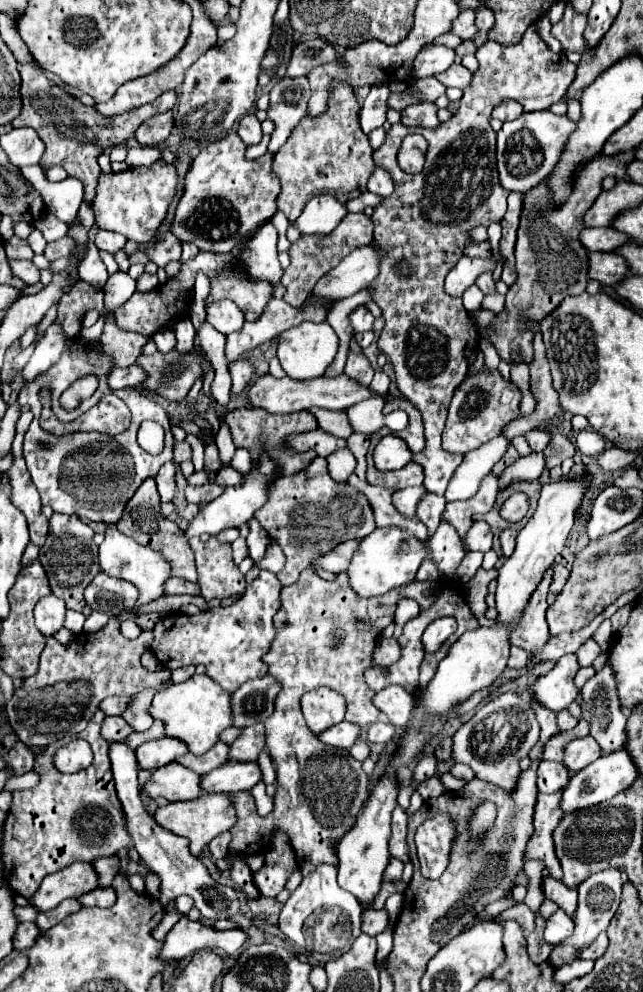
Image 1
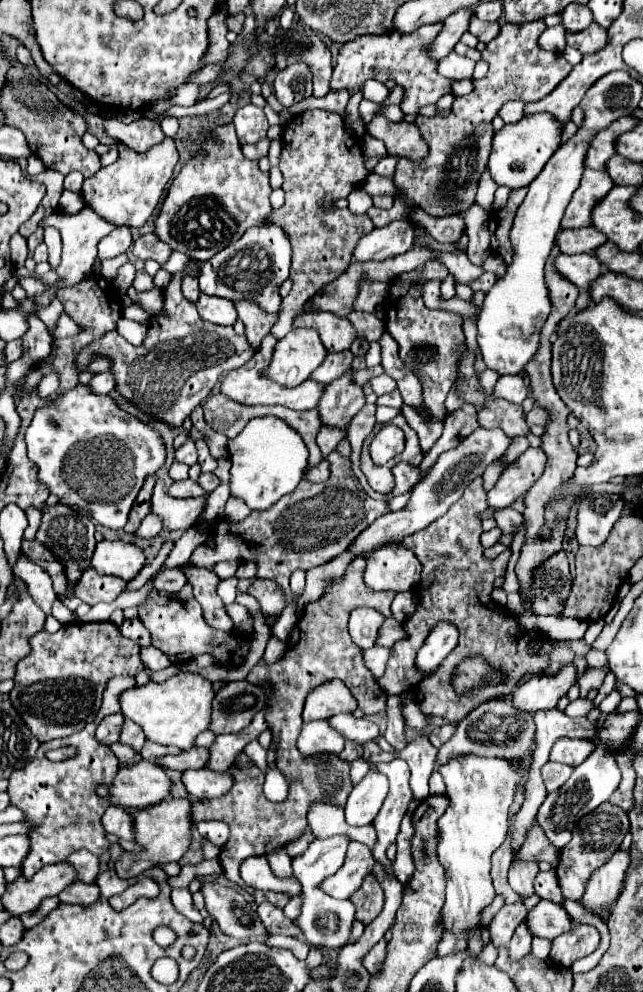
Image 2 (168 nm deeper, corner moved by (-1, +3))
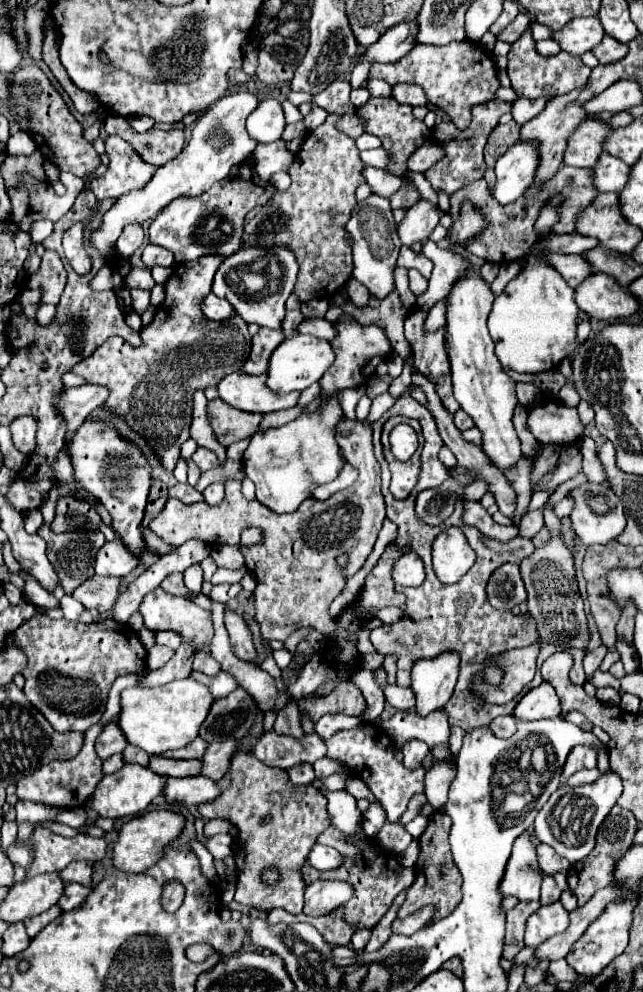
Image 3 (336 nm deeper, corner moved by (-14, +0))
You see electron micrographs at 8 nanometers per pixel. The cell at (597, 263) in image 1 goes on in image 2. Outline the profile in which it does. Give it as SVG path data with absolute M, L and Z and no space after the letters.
M560 254L554 262L554 268L564 274L572 284L580 290L588 290L590 282L594 282L602 274L600 260L592 254Z

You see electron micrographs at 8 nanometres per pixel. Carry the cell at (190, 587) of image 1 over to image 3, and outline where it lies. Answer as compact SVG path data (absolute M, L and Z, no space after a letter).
M171 573L163 579L161 587L171 593L171 595L179 595L179 597L189 597L189 589L183 583L183 575L181 573Z

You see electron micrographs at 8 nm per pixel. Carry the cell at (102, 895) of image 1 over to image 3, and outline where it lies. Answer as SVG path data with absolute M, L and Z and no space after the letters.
M67 883L63 889L63 897L57 901L63 911L75 909L87 895L91 893L91 887L83 887L79 883Z

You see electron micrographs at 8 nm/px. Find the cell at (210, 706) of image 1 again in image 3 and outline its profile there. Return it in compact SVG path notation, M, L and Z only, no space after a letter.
M193 677L183 681L171 681L155 689L143 689L143 687L123 689L117 725L129 745L147 751L149 755L161 755L169 749L185 747L197 737L199 727L205 721L211 703L213 697L209 689L197 683Z

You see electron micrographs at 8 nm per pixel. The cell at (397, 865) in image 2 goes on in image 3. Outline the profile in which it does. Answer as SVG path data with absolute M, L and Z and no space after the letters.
M405 891L395 899L395 905L387 911L387 915L379 921L379 925L371 931L371 939L369 939L369 943L367 943L367 947L365 947L365 951L367 953L371 953L371 951L377 951L387 939L389 939L389 935L391 935L391 921L397 917L397 909L399 909L399 905L405 901Z

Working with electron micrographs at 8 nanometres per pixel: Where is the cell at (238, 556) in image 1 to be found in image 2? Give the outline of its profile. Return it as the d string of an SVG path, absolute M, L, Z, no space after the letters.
M237 559L231 560L226 564L225 564L225 561L219 562L218 564L216 564L213 571L220 579L230 578L235 575L236 570L240 566L240 564L241 564L241 561Z

